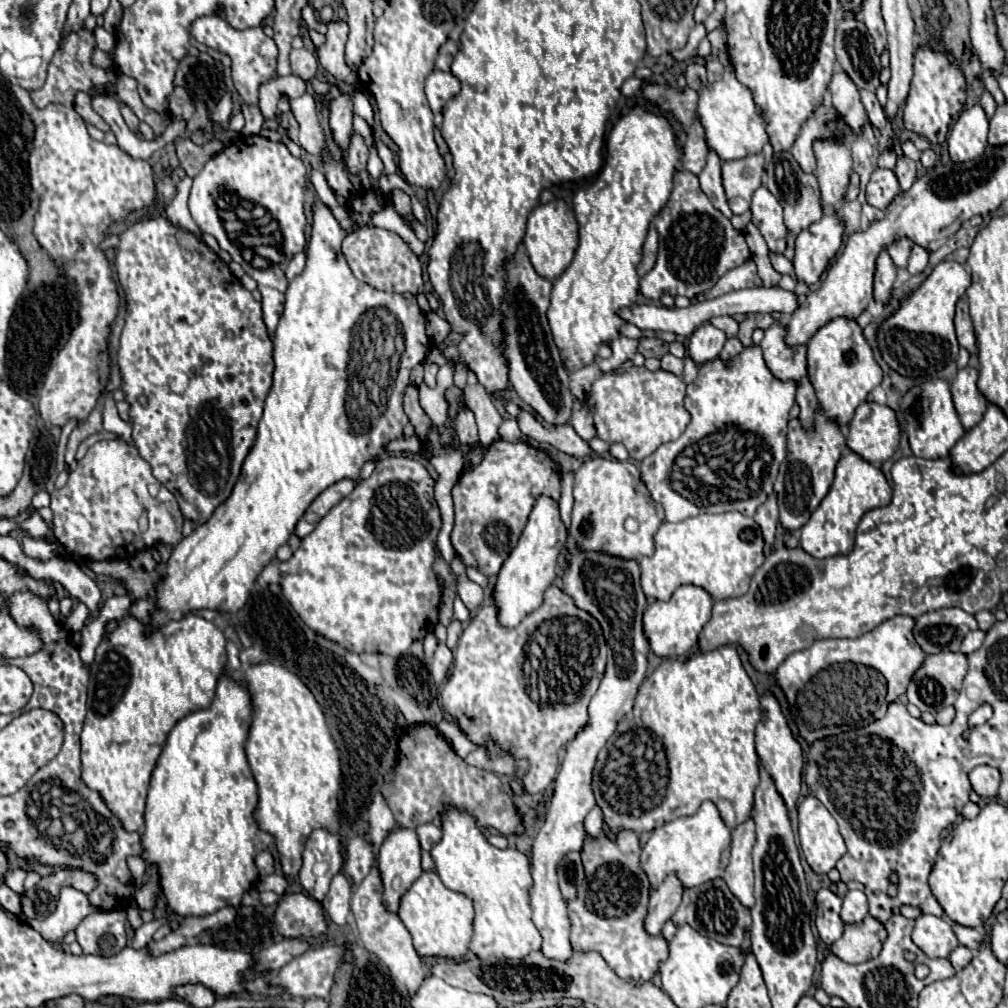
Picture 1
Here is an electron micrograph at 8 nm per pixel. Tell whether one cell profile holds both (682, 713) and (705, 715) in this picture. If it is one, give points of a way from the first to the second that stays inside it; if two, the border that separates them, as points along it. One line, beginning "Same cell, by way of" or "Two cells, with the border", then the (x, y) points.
Same cell, by way of (693, 718)

